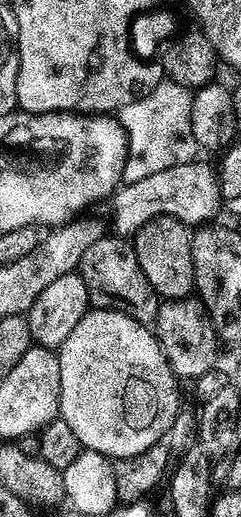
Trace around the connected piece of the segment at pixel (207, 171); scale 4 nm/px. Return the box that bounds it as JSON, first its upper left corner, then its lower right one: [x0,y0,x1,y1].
[113,160,223,236]

